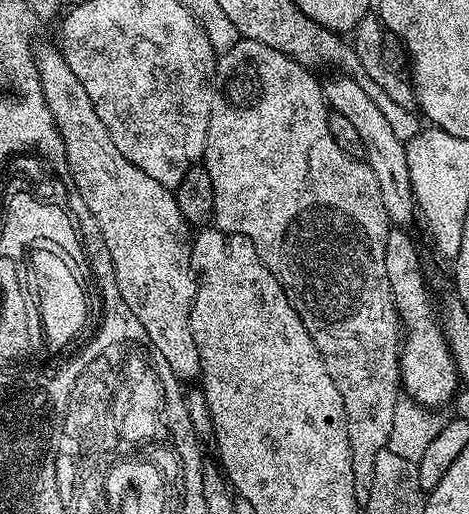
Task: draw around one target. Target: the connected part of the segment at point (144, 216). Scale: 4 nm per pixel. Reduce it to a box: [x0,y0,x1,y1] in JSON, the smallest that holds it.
[34,45,199,379]

